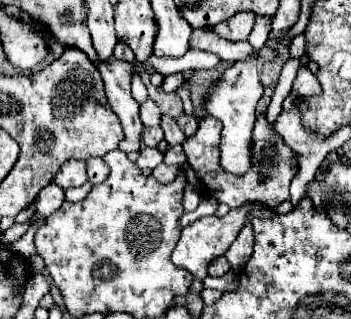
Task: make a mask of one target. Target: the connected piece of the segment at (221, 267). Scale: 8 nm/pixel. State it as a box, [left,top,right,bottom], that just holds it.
[208,256,230,276]

